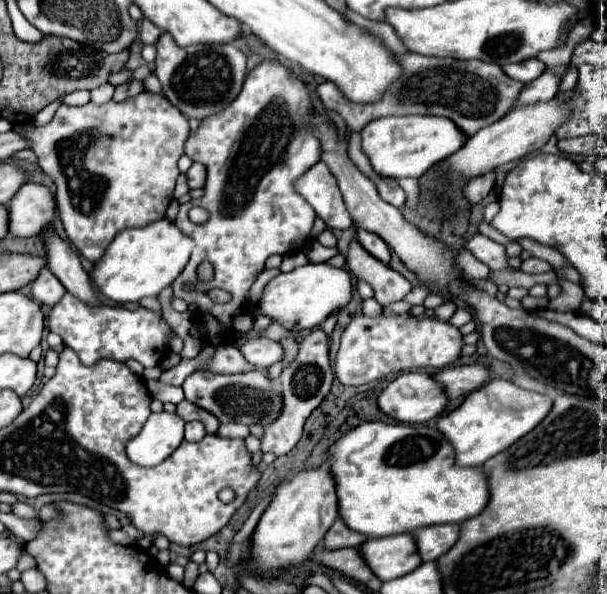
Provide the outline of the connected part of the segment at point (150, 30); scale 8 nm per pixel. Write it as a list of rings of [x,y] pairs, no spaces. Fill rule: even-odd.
[[[143,18],[143,22],[141,22],[141,40],[143,40],[143,44],[155,44],[159,34],[161,34],[161,30],[155,24],[151,24],[147,18]]]

